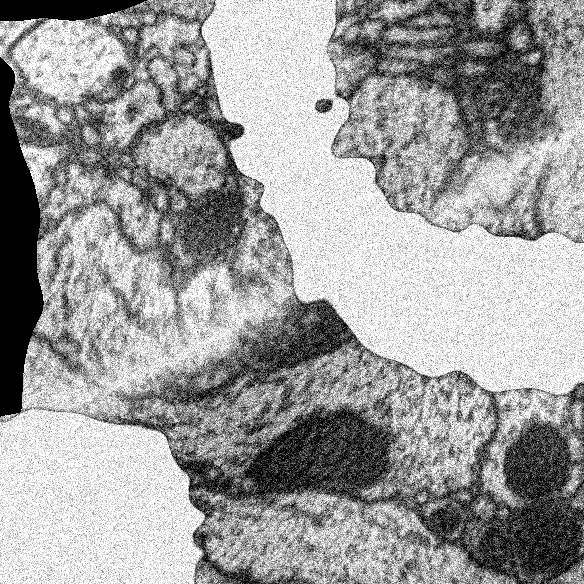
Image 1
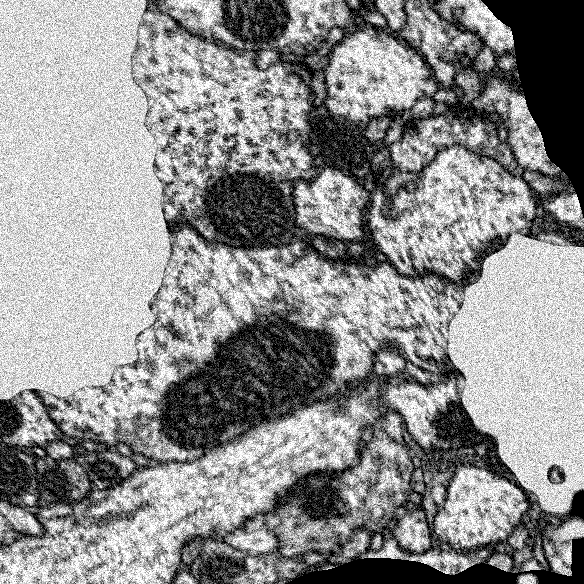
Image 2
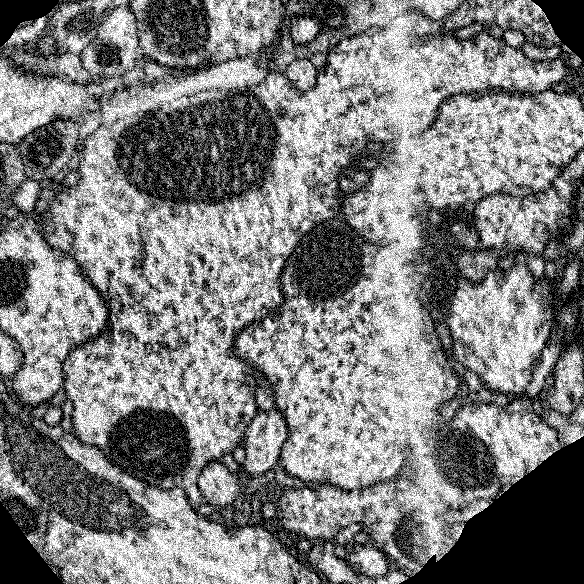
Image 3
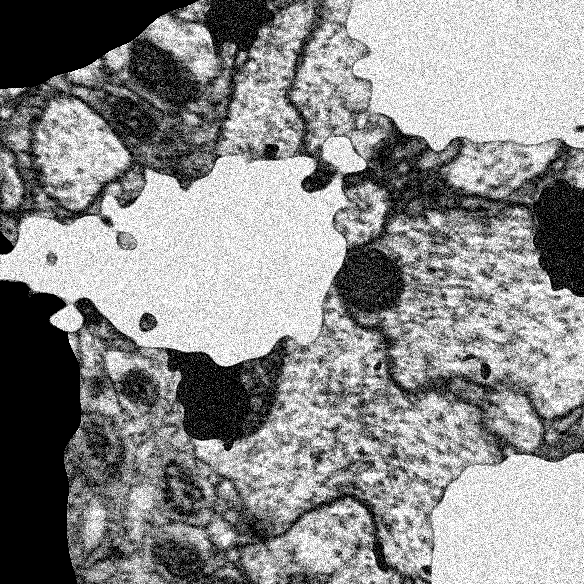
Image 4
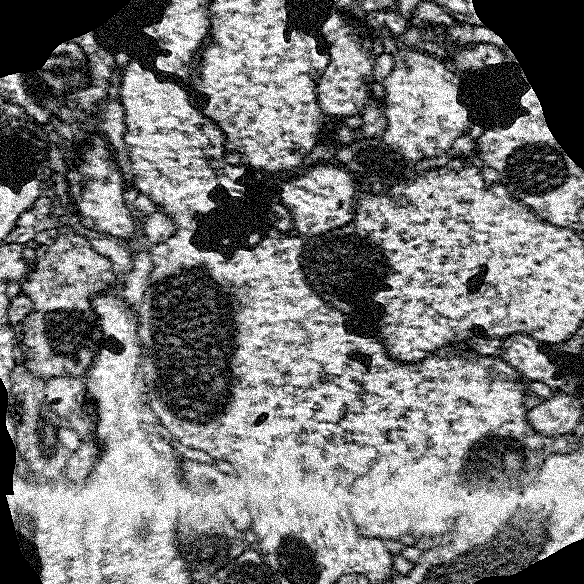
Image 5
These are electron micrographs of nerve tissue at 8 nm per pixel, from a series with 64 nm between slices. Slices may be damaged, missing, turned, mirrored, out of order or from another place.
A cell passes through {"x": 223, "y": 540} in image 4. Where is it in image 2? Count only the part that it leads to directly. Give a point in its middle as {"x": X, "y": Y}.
{"x": 58, "y": 450}

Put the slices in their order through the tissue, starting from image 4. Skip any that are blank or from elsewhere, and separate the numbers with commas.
4, 3, 5, 2, 1

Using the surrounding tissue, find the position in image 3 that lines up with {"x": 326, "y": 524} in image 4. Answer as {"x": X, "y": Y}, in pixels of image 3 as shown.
{"x": 71, "y": 285}

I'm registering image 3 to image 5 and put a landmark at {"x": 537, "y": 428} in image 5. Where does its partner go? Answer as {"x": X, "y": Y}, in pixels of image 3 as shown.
{"x": 202, "y": 468}

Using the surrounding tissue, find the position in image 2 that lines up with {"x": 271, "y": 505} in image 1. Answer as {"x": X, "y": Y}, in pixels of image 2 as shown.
{"x": 295, "y": 418}

